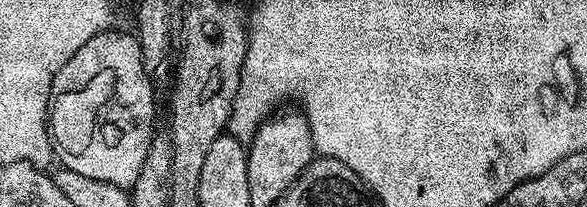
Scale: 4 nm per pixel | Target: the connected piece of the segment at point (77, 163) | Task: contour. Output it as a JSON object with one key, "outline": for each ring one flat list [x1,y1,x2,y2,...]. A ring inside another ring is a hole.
{"outline":[[117,28,98,32,59,68,53,81,49,104,49,142,53,145,53,157,64,169,89,176,122,188,132,188,139,180,139,168,147,160,147,148,155,133,153,121,157,118,157,106,153,103,154,83,141,59,141,45,132,33,120,34]]}

